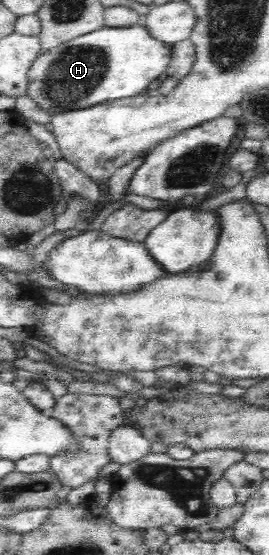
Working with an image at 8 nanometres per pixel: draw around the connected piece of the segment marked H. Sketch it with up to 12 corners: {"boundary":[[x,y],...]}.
{"boundary":[[142,16],[41,51],[28,96],[50,115],[135,97],[173,44]]}

